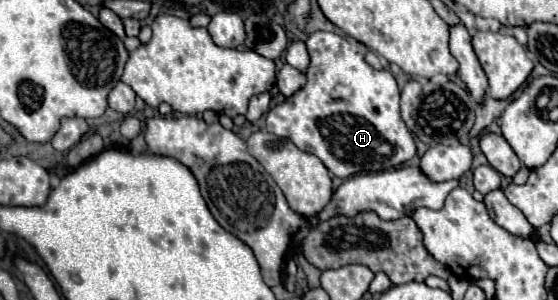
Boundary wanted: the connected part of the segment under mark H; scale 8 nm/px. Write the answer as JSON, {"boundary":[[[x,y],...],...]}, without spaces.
{"boundary":[[[315,31],[307,41],[307,51],[311,57],[311,65],[307,69],[307,83],[301,91],[297,91],[285,103],[273,107],[267,115],[267,131],[277,137],[285,137],[293,141],[301,151],[311,153],[323,161],[323,165],[341,179],[347,179],[357,173],[375,173],[383,169],[393,169],[401,163],[407,163],[415,157],[417,145],[401,119],[399,109],[399,87],[391,71],[377,71],[365,63],[363,51],[351,43],[349,39]]]}

